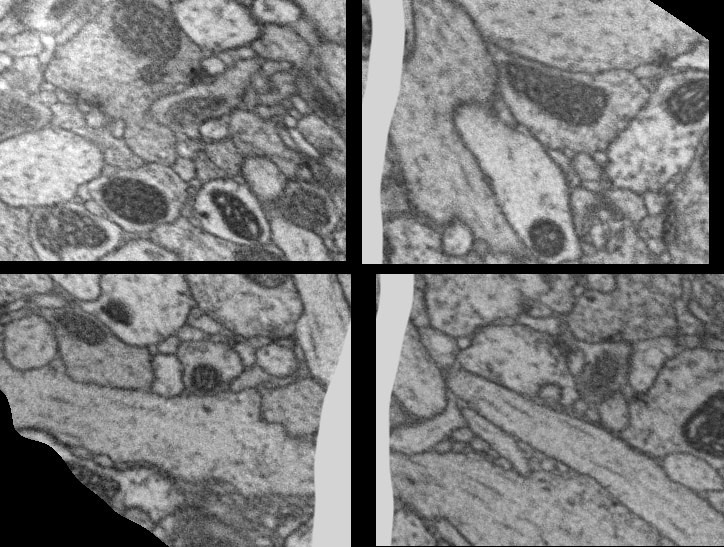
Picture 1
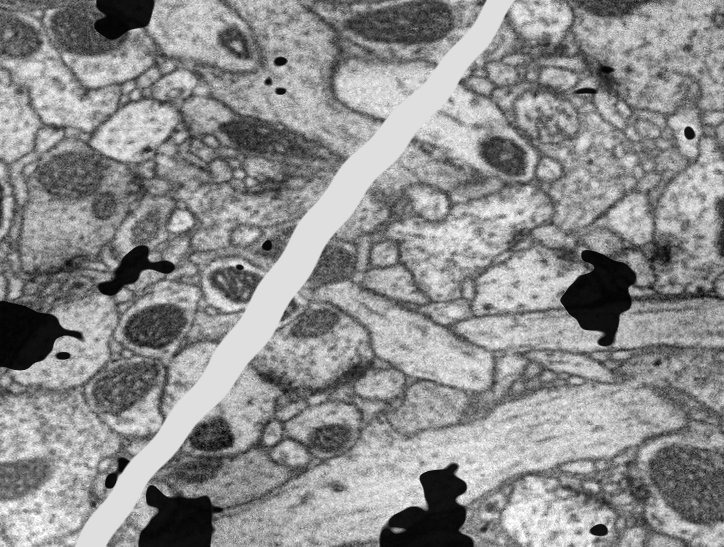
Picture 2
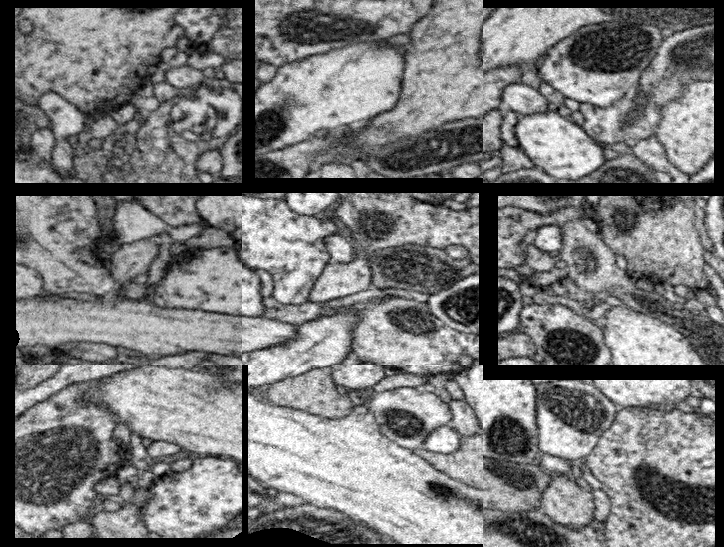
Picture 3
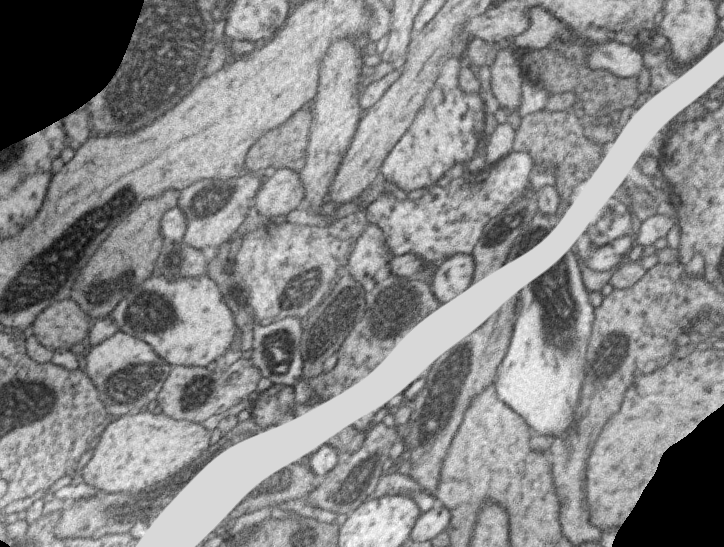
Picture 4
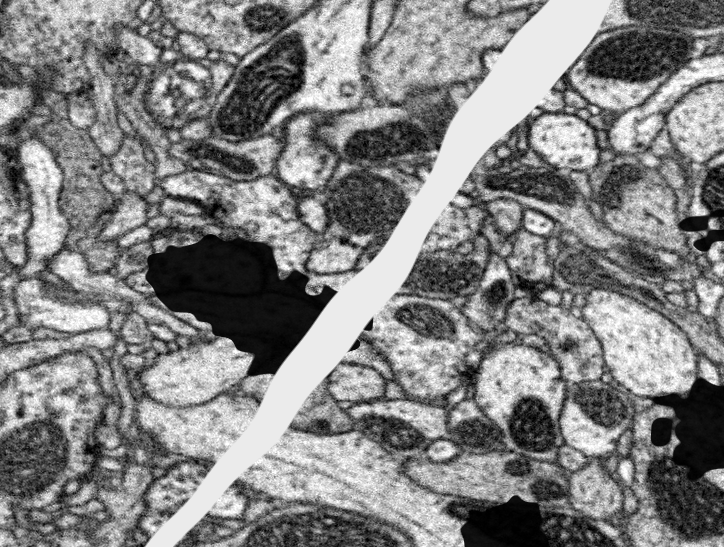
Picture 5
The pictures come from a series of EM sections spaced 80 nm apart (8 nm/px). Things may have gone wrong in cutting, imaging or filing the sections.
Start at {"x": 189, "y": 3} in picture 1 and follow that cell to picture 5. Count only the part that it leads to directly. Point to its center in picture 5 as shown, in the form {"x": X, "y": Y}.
{"x": 566, "y": 142}

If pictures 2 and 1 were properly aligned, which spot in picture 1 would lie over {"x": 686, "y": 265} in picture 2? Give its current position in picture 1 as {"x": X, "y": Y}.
{"x": 657, "y": 426}

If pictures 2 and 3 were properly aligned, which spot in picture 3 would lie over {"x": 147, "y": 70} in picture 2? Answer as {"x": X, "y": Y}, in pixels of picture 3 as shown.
{"x": 553, "y": 85}

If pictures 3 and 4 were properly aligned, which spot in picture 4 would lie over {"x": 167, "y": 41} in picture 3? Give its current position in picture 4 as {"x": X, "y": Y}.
{"x": 687, "y": 238}

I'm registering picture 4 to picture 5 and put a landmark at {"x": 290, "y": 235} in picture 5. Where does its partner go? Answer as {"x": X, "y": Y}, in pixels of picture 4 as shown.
{"x": 414, "y": 232}

